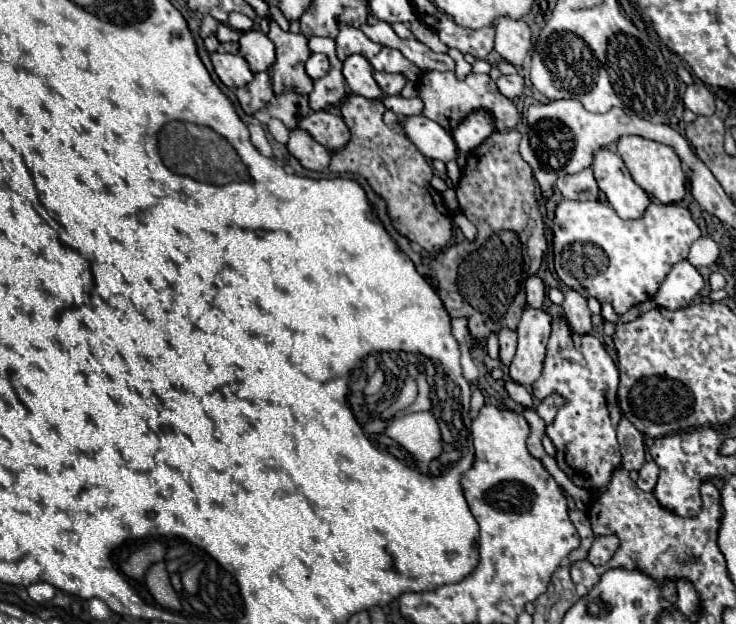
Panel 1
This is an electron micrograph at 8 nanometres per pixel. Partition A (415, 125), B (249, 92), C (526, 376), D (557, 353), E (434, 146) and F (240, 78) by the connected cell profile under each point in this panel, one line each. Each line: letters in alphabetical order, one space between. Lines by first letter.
A E
B
C
D
F

